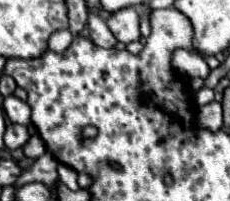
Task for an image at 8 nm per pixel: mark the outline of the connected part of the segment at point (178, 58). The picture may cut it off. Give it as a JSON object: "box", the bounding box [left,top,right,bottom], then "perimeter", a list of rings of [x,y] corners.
{"box":[171,49,211,79],"perimeter":[[[175,49],[175,51],[173,51],[171,67],[173,67],[175,71],[191,77],[191,79],[193,79],[193,77],[205,79],[205,77],[209,75],[209,71],[211,71],[209,65],[207,65],[207,61],[205,61],[201,55],[189,53],[187,49]]]}

